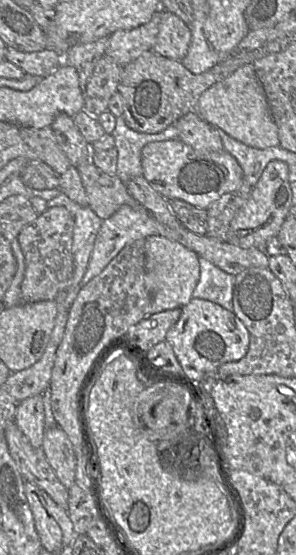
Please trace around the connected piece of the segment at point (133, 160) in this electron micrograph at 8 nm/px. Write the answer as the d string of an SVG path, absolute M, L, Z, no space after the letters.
M116 117L111 135L117 150L116 175L127 182L130 178L142 175L141 151L149 142L177 138L175 122L159 133L143 133L129 128L122 117Z

